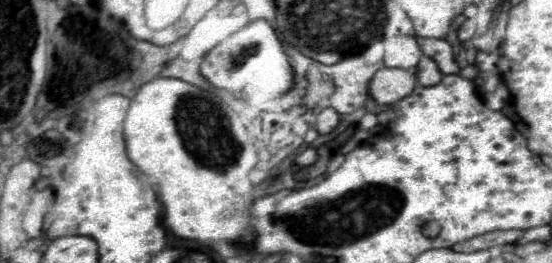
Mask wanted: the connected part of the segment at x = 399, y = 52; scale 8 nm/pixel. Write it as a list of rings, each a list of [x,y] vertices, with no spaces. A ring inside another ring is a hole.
[[[397,36],[397,38],[391,38],[387,42],[383,64],[387,68],[413,70],[417,66],[417,62],[421,60],[421,56],[423,54],[421,54],[415,38],[411,38],[411,36]]]

